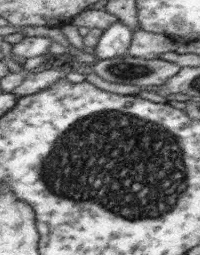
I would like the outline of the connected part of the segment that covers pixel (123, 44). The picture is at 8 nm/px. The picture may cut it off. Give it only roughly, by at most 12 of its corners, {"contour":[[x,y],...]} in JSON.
{"contour":[[120,19],[103,30],[93,52],[98,60],[124,56],[132,29]]}

